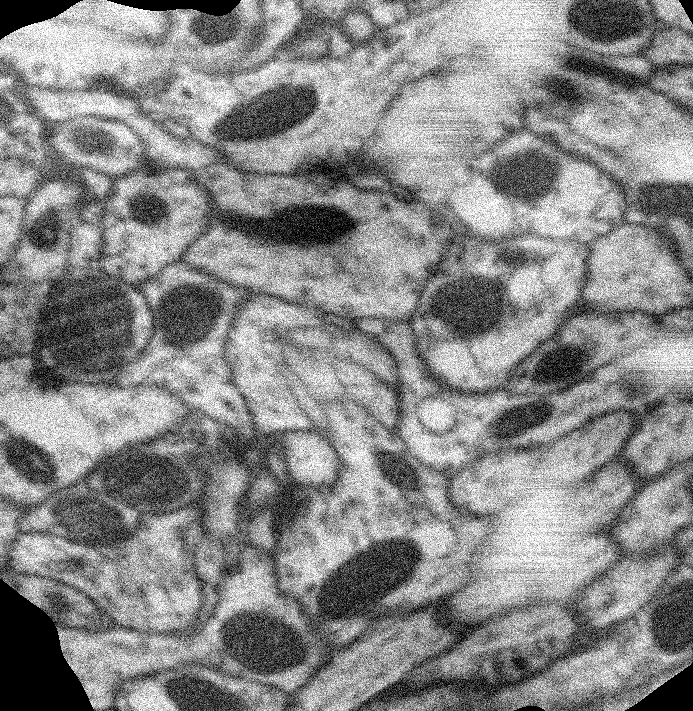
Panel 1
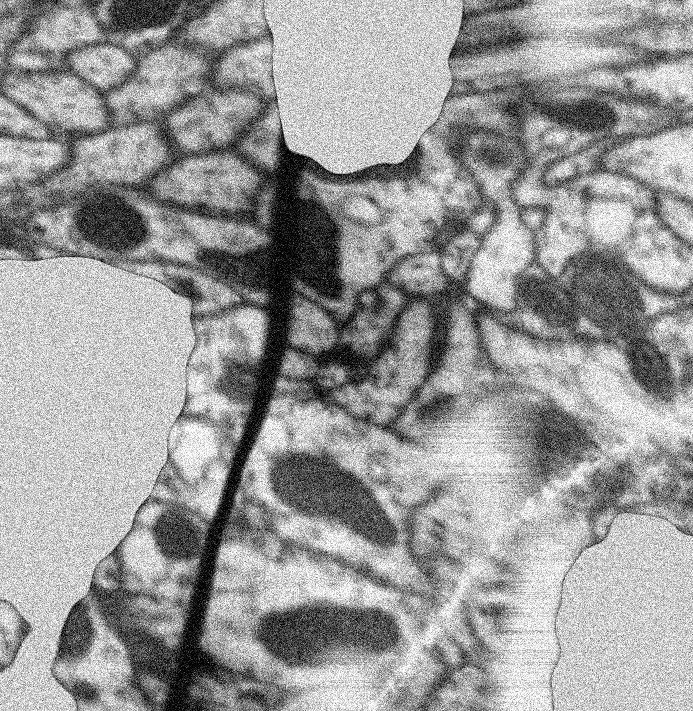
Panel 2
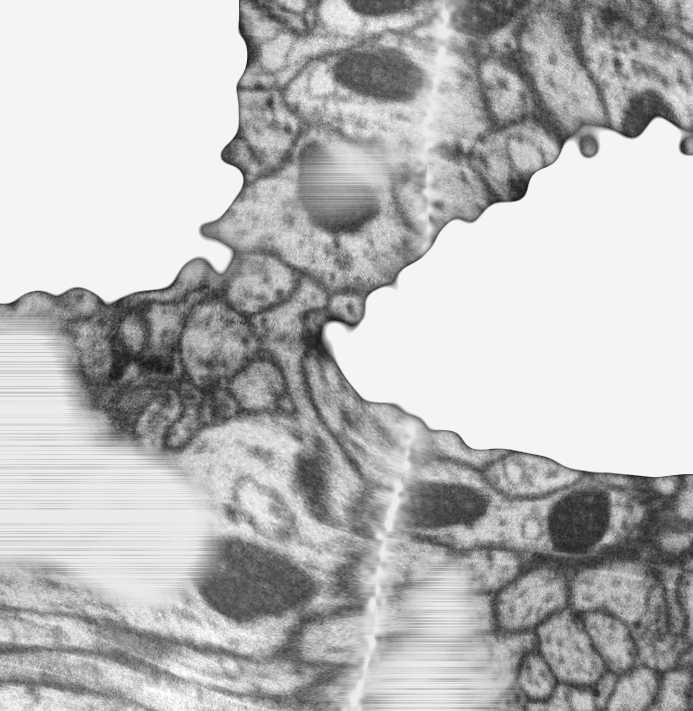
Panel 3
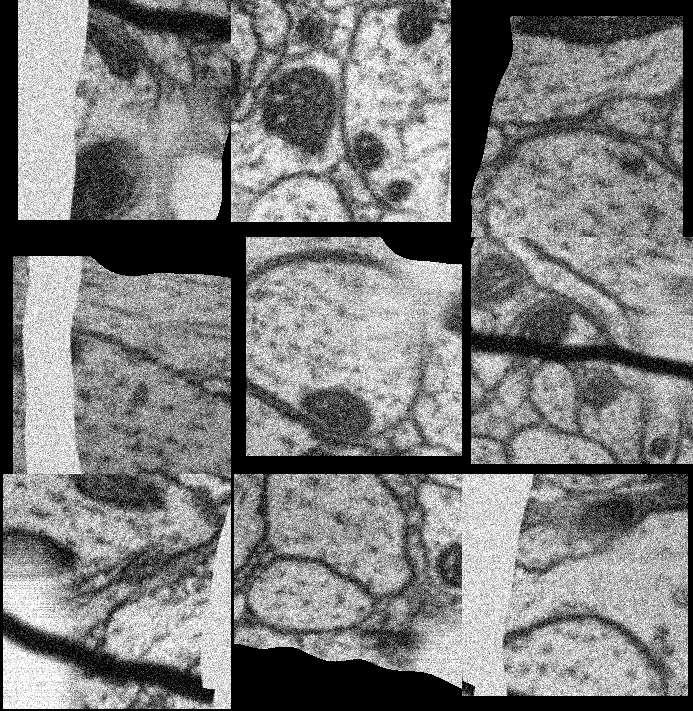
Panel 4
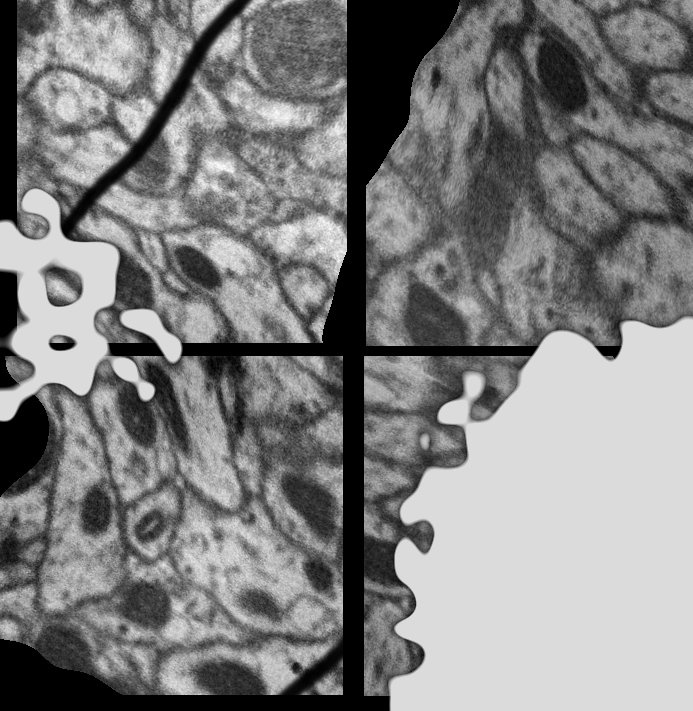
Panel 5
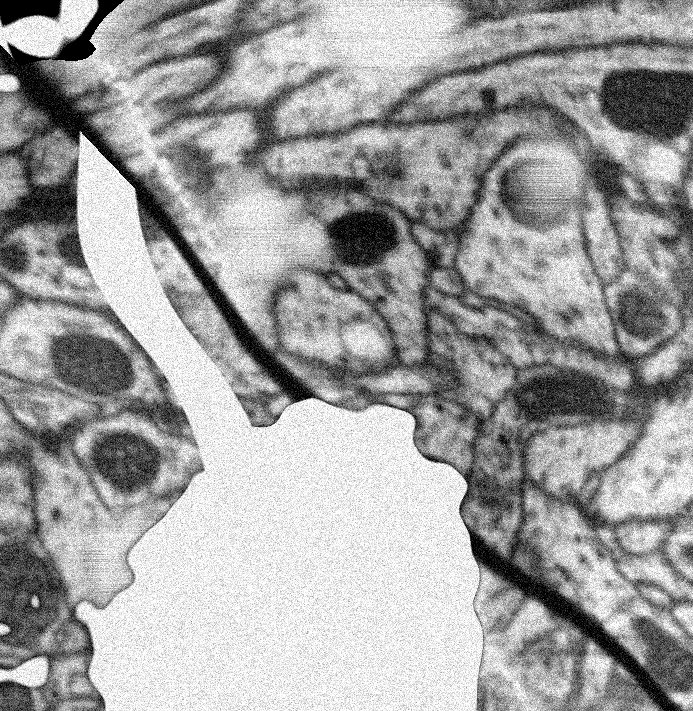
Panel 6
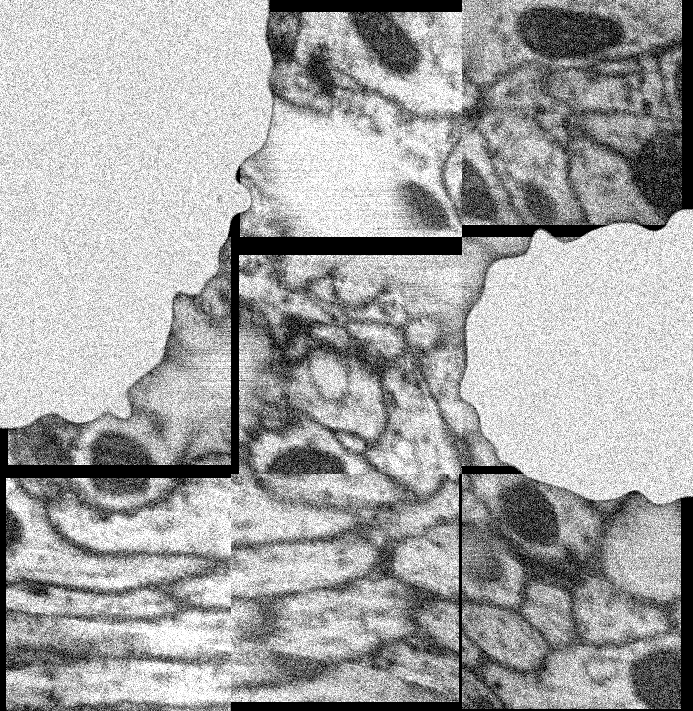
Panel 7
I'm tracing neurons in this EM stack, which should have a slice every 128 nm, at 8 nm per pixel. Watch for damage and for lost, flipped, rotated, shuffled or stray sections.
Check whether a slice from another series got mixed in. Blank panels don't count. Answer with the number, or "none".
4

